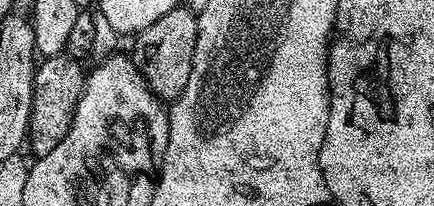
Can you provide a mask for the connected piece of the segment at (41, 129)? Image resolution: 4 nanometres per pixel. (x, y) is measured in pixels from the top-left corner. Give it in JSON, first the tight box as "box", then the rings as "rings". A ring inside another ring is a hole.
{"box":[27,54,86,157],"rings":[[[58,54],[41,58],[36,64],[36,76],[34,77],[34,101],[32,112],[28,118],[27,142],[32,143],[33,156],[39,157],[46,154],[70,129],[74,121],[74,113],[78,109],[78,101],[84,92],[86,71],[81,60],[71,59],[69,55]]]}

